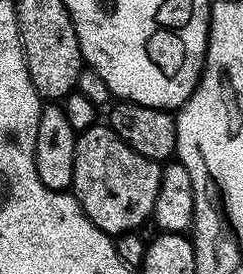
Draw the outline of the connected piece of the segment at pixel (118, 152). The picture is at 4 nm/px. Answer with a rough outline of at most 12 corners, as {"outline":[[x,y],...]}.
{"outline":[[109,125],[76,141],[72,194],[105,235],[154,213],[161,162]]}

